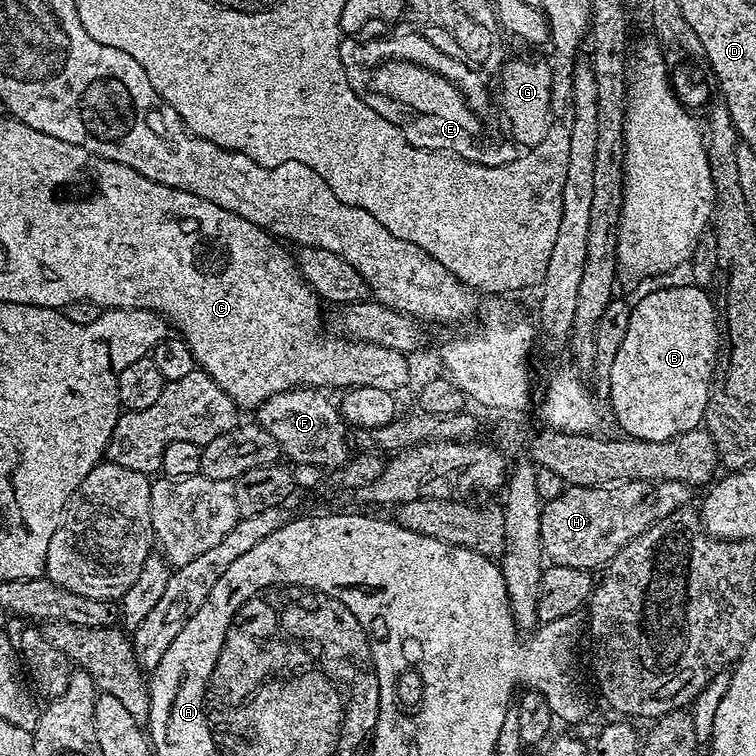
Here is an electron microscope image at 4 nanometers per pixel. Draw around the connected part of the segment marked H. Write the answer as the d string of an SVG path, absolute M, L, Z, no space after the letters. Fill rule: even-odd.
M622 480L619 484L594 488L565 487L558 498L547 501L540 510L540 546L552 564L574 566L589 570L603 569L624 549L627 543L643 531L649 530L660 519L674 514L680 508L689 507L693 489L682 482L673 480Z

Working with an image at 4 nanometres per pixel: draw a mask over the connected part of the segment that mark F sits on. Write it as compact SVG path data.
M291 388L279 392L255 409L255 423L273 435L289 461L310 462L325 470L341 467L350 457L350 428L340 418L337 401L328 396L331 395L319 388Z

